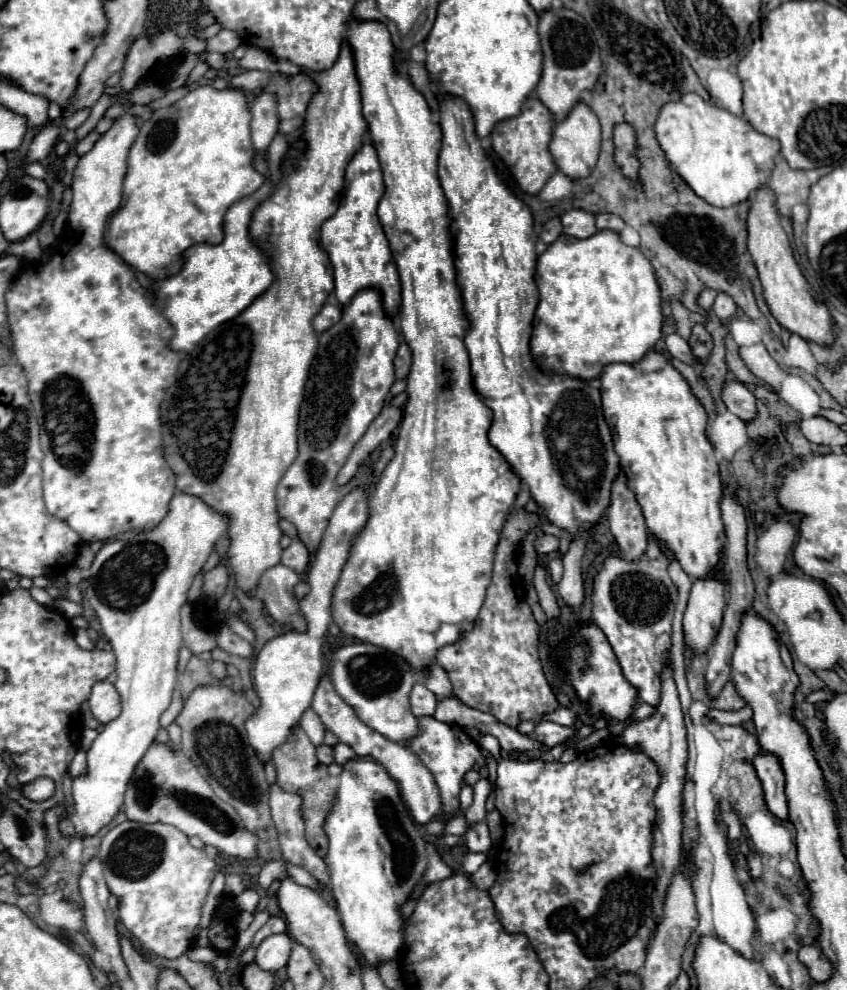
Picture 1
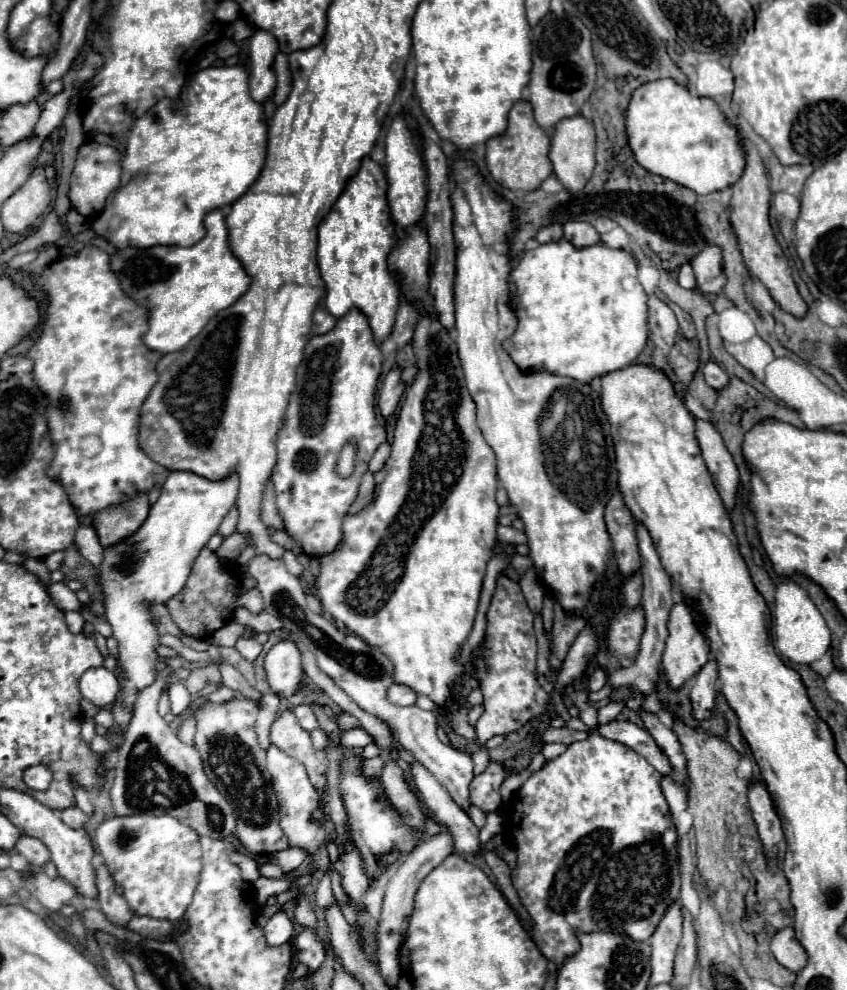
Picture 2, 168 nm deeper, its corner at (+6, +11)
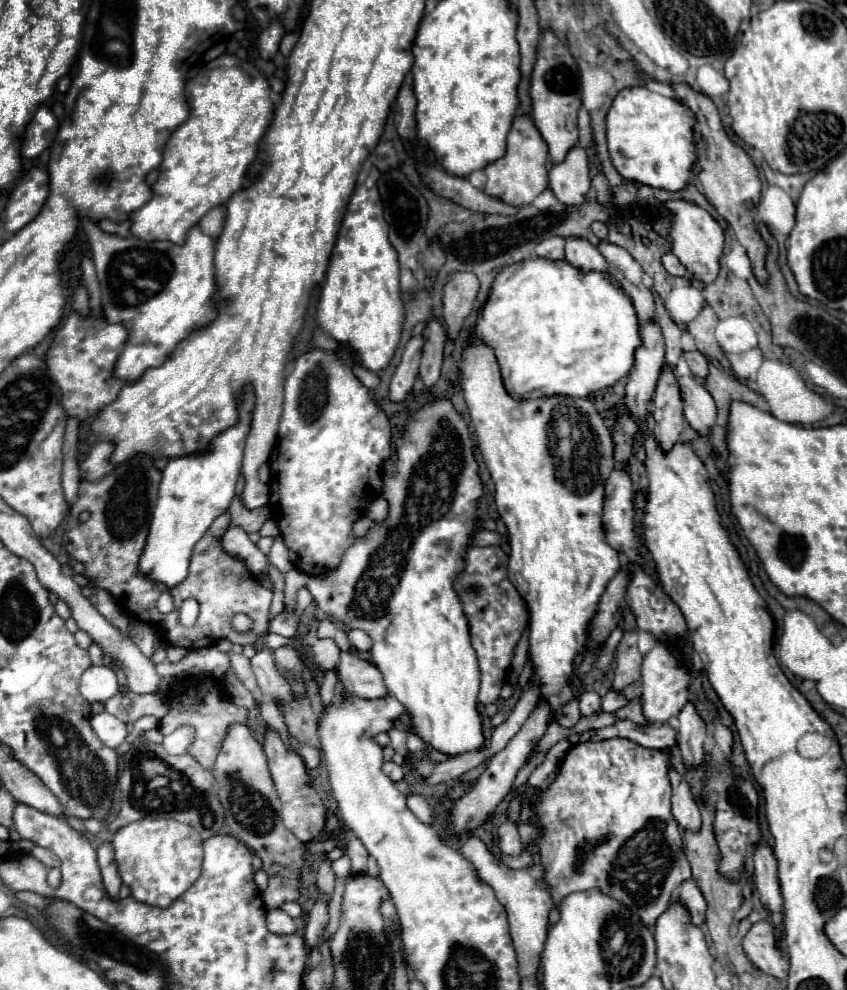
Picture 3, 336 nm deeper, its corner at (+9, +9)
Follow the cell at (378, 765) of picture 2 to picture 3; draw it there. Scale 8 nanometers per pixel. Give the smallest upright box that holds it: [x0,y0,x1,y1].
[382,762,404,782]

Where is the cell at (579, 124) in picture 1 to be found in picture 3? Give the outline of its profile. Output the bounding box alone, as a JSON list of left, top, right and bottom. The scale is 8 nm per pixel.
[549,146,591,206]

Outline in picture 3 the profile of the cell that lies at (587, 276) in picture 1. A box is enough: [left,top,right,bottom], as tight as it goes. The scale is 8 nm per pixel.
[473,256,643,398]

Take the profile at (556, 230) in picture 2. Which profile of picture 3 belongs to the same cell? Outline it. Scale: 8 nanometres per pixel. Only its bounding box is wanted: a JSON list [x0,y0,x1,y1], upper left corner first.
[535,236,565,260]

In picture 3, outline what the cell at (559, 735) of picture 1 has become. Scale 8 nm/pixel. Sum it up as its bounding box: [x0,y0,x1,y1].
[669,768,701,830]

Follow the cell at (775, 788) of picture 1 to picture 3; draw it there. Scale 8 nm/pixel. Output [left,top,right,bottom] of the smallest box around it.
[753,842,783,920]

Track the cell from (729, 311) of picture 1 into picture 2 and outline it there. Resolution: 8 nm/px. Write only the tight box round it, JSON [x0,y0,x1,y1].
[690,244,726,296]

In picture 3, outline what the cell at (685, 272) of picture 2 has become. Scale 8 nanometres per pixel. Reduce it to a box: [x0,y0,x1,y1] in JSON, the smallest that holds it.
[663,252,687,276]

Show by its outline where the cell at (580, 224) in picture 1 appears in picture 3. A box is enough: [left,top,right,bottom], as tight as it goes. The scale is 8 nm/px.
[565,236,607,272]

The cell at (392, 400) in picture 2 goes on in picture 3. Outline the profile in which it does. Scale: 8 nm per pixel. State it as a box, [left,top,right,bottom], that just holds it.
[389,338,423,402]

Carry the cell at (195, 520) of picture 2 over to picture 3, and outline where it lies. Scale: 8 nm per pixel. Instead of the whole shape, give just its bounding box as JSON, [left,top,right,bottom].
[137,388,253,588]

